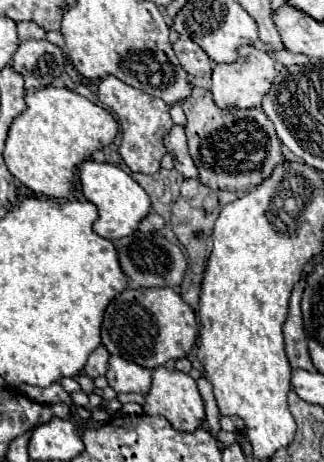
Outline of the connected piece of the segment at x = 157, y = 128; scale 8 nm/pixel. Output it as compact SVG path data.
M108 75L100 81L98 85L98 99L108 105L116 115L122 125L122 145L120 145L120 155L124 163L138 173L156 173L160 169L160 159L166 153L166 147L162 145L162 137L170 131L174 125L168 113L168 105L142 89L130 87L122 83L120 79Z

